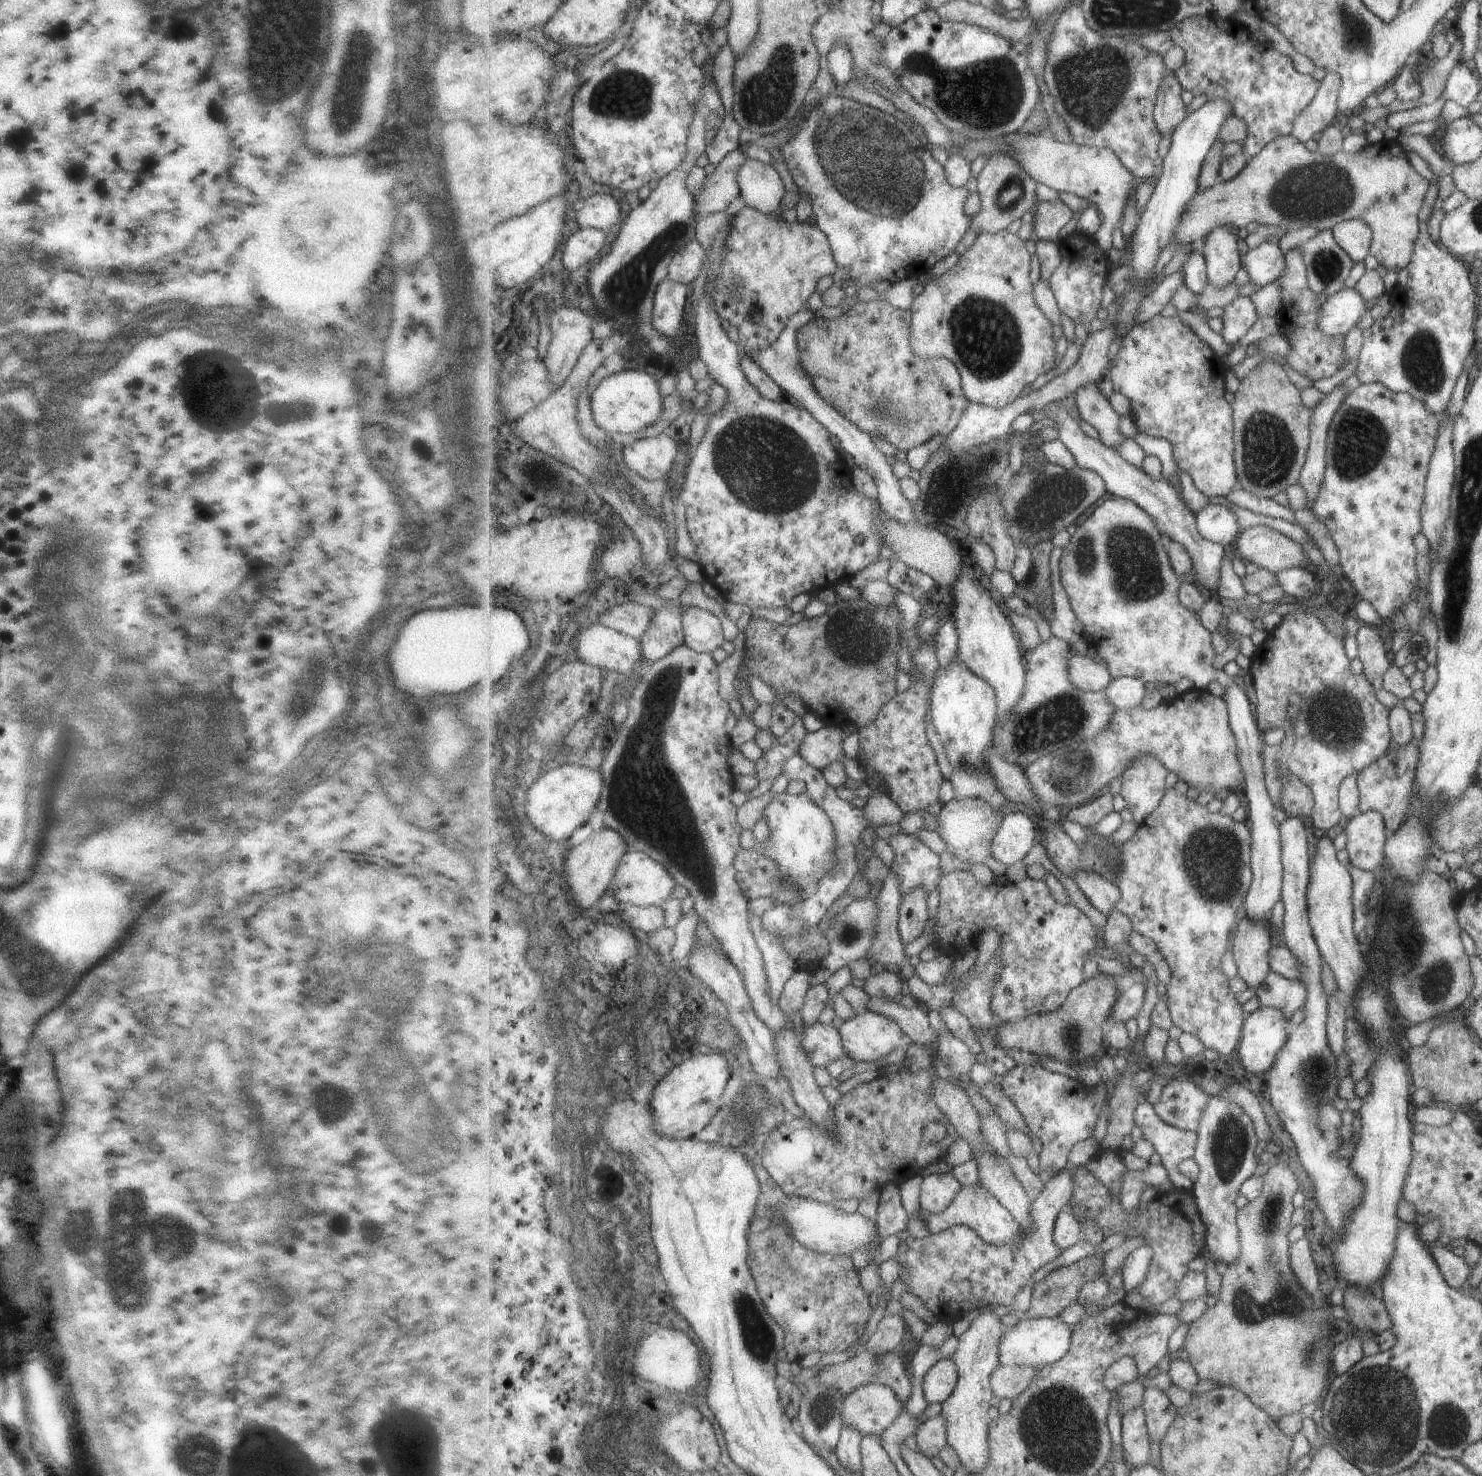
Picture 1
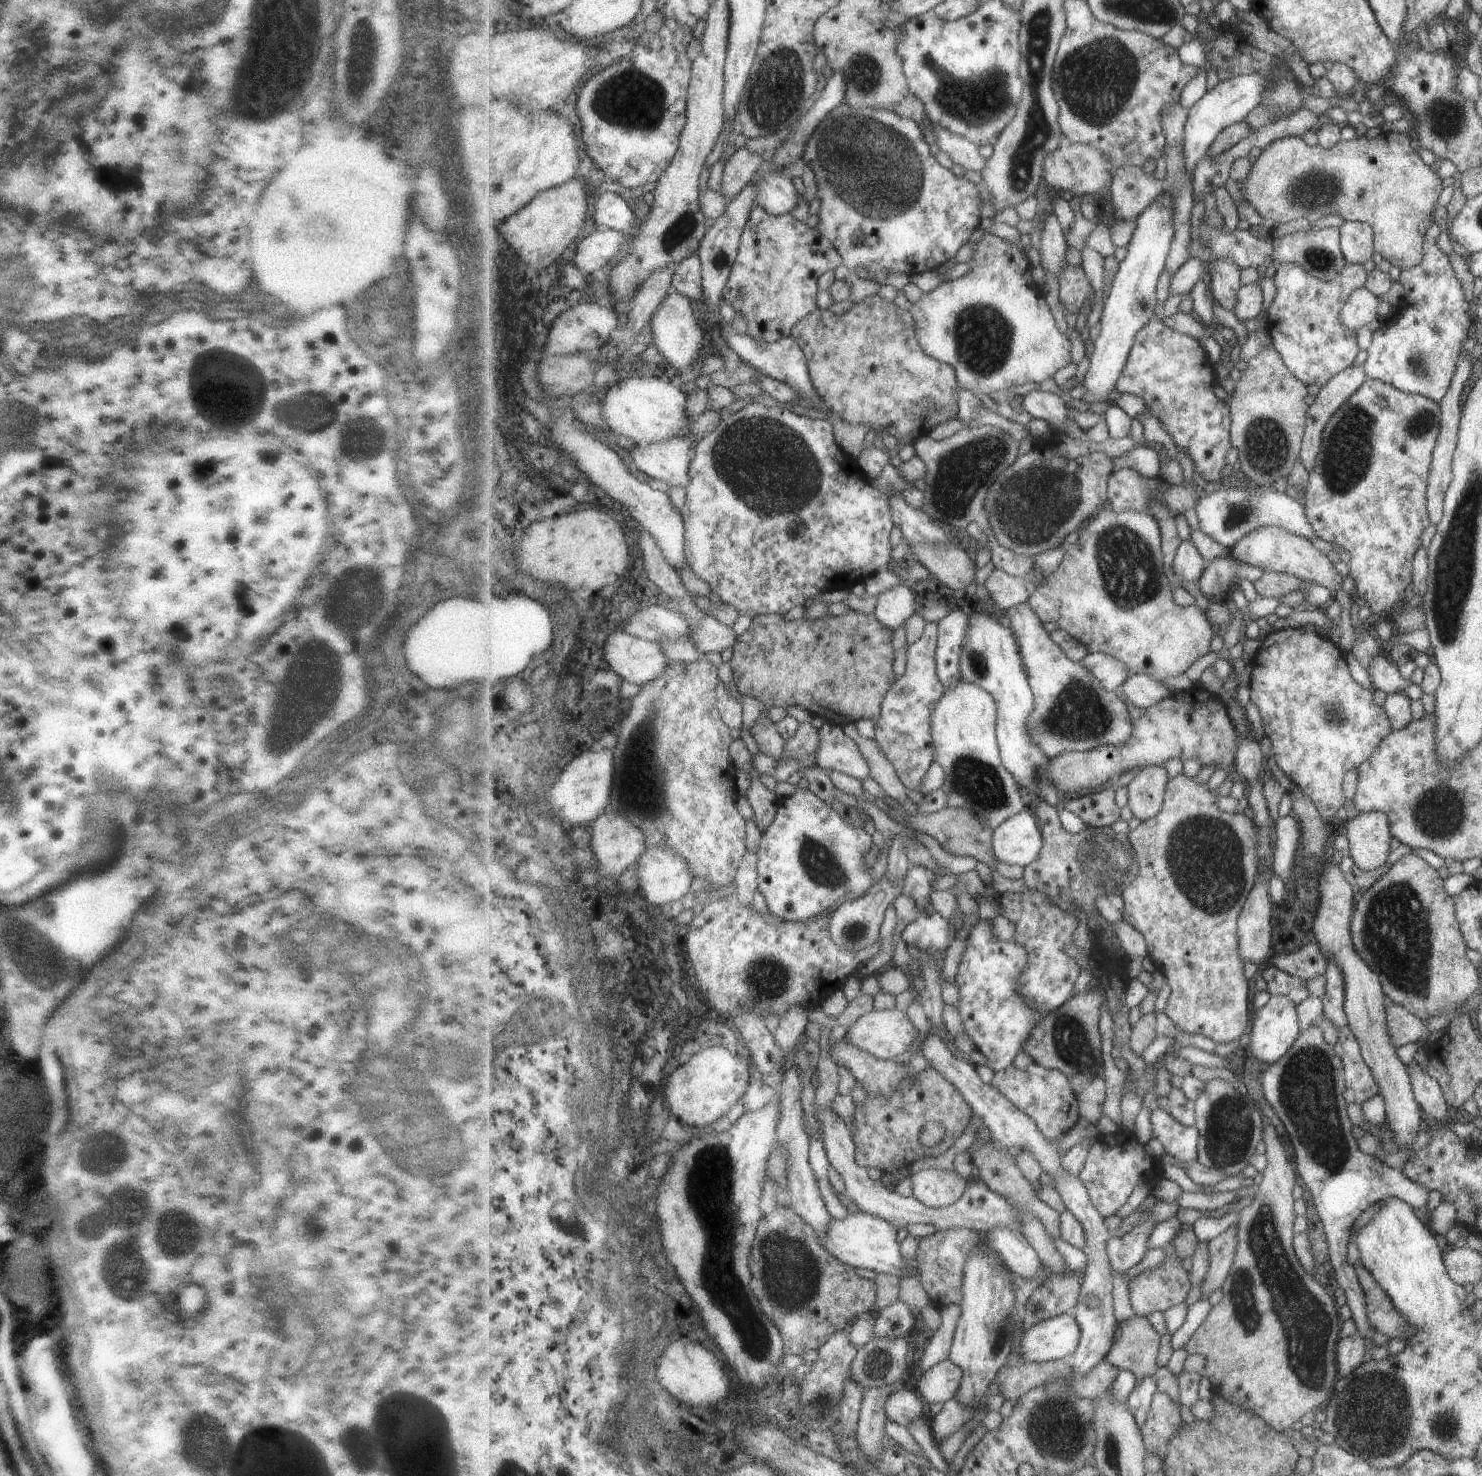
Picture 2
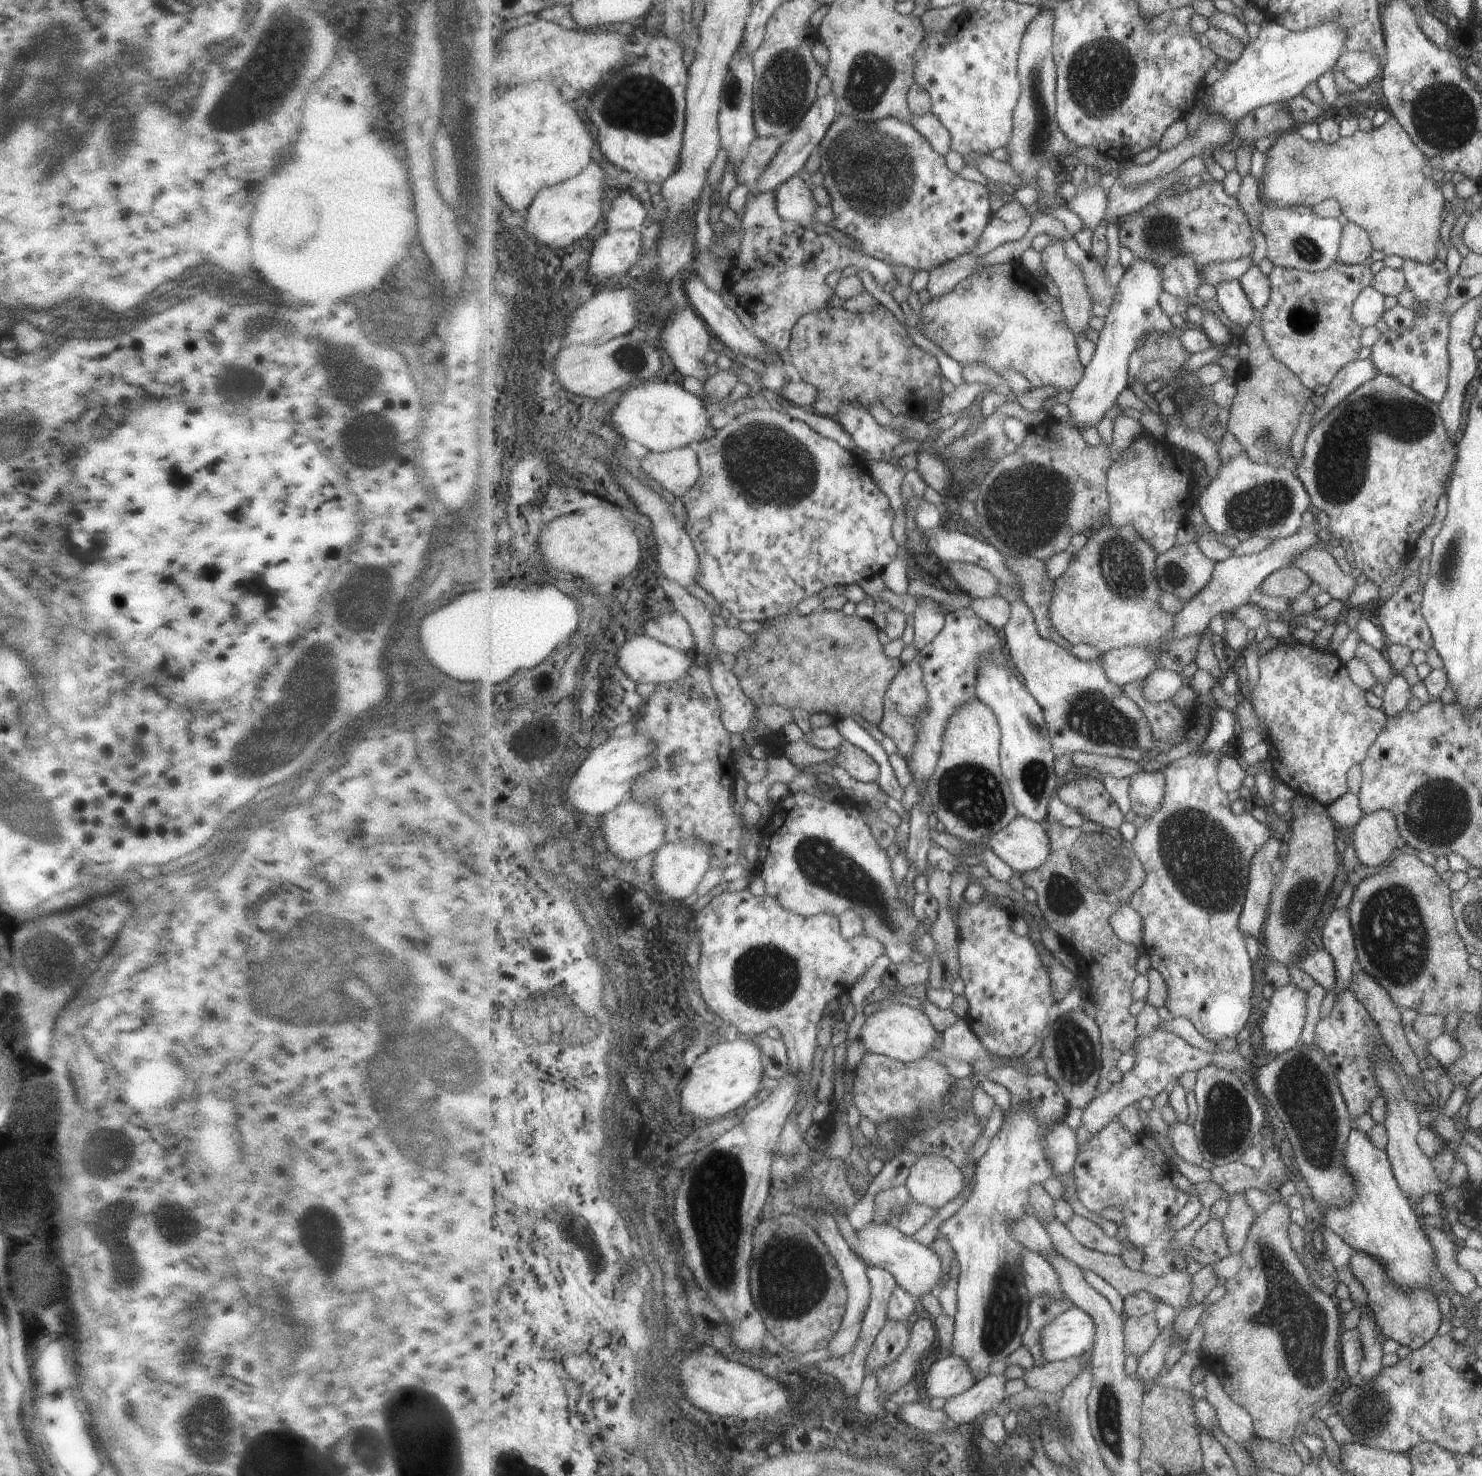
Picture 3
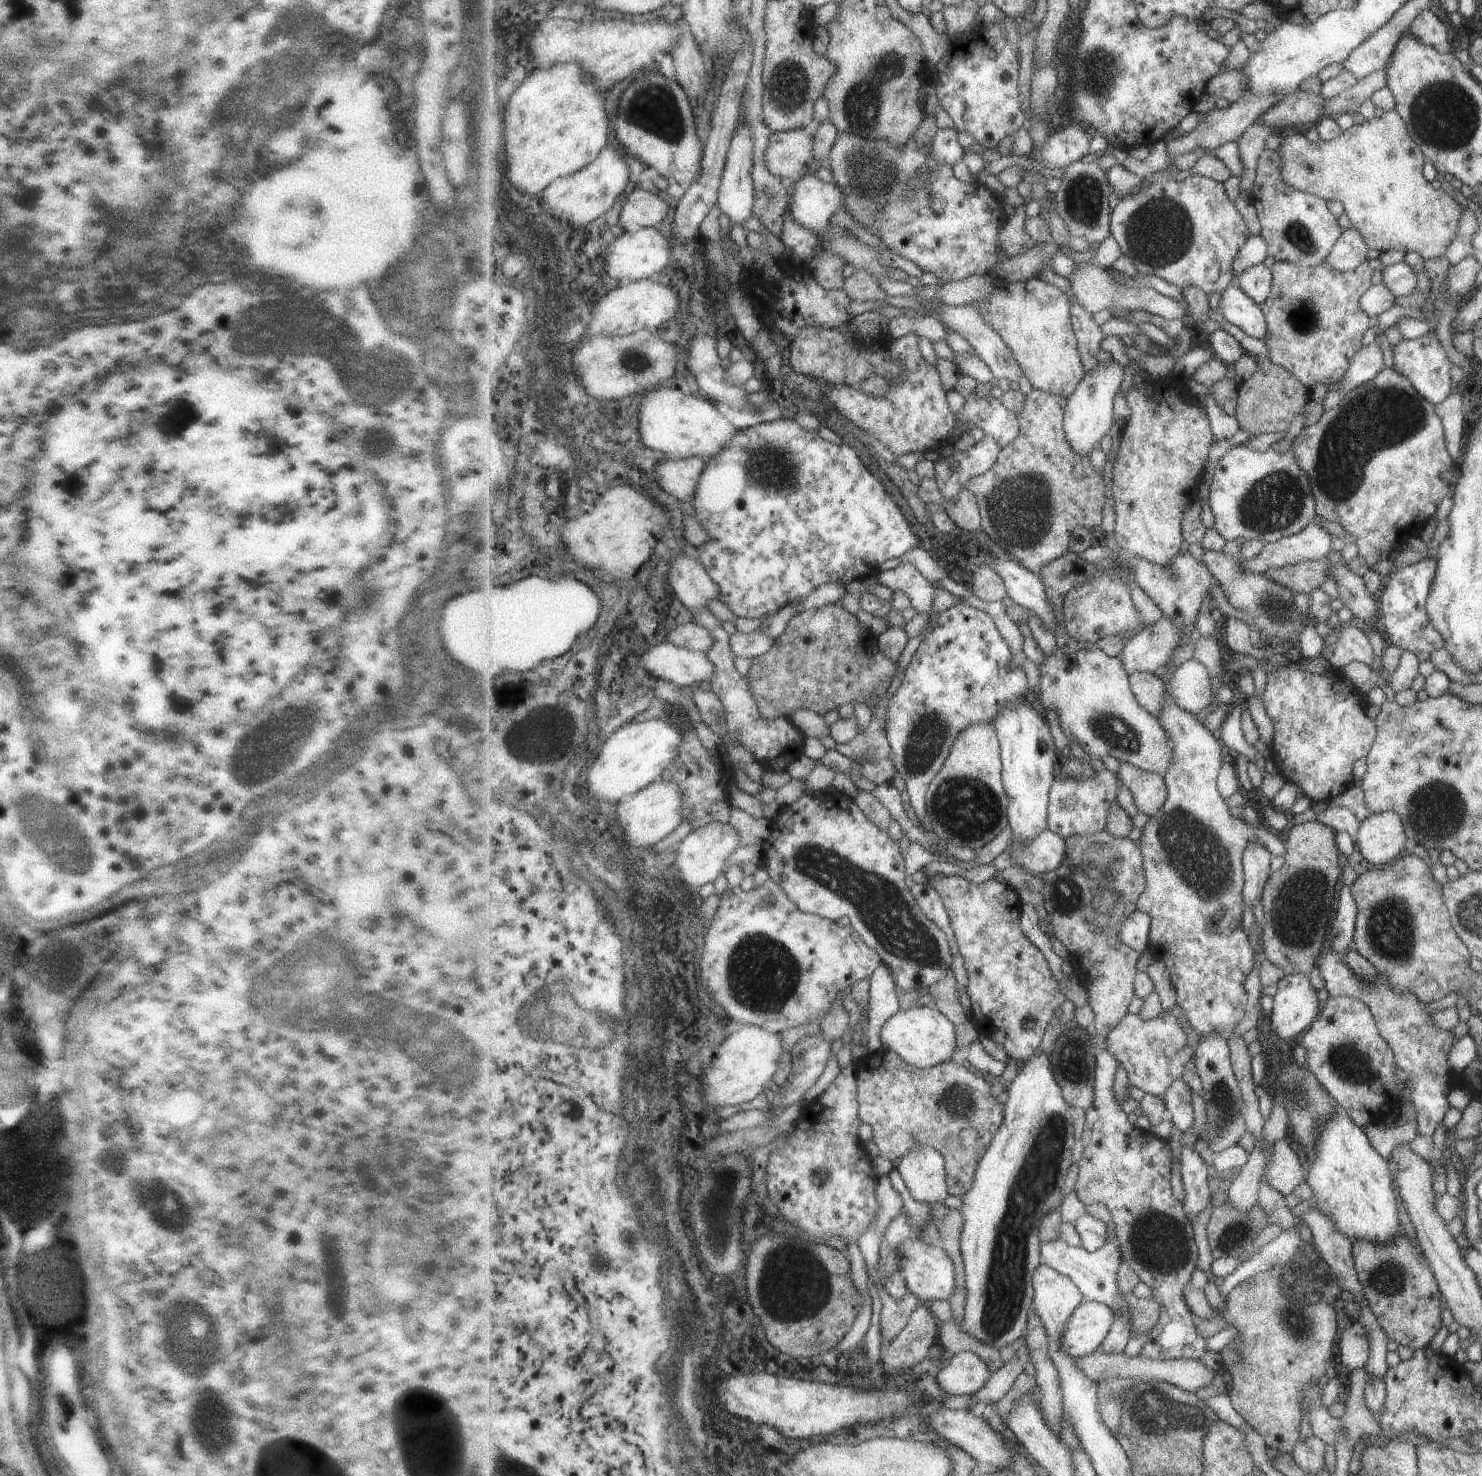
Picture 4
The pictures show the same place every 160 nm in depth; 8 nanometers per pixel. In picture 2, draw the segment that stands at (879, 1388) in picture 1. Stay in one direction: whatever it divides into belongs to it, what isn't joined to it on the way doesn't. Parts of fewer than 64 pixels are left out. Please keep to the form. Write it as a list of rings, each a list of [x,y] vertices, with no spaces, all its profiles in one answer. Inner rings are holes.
[[[901,1385],[899,1390],[892,1392],[885,1405],[886,1416],[889,1421],[907,1427],[913,1420],[923,1416],[924,1403],[915,1392],[911,1392]]]

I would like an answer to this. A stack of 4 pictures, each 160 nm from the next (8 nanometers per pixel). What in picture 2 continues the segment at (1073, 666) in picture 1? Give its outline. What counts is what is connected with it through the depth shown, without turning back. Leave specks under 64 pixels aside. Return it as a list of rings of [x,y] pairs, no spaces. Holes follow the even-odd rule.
[[[1089,653],[1080,663],[1101,681],[1102,688],[1109,691],[1118,692],[1120,686],[1132,675],[1124,661],[1105,653]]]

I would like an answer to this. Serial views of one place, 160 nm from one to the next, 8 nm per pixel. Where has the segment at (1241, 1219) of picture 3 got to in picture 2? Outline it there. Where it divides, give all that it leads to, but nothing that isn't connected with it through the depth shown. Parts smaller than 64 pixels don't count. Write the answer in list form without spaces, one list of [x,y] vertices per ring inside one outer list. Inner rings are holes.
[[[1237,1224],[1230,1226],[1210,1242],[1208,1246],[1210,1265],[1206,1279],[1202,1282],[1199,1300],[1209,1298],[1211,1292],[1222,1288],[1223,1283],[1227,1280],[1237,1252],[1237,1229]]]

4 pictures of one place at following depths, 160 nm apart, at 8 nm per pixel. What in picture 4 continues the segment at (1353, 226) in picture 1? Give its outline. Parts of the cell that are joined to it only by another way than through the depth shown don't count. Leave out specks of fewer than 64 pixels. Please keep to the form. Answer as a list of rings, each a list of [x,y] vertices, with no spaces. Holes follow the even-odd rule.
[[[1351,227],[1341,236],[1333,251],[1329,252],[1324,265],[1337,272],[1349,272],[1364,264],[1367,261],[1367,254],[1369,254],[1368,242],[1359,230]]]

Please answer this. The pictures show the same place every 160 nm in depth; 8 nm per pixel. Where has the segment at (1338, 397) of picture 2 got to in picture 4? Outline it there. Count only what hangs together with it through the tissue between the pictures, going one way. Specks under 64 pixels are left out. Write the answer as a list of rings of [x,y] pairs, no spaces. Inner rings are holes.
[[[1375,341],[1373,344],[1365,345],[1352,361],[1352,367],[1341,382],[1339,394],[1347,395],[1349,390],[1354,390],[1370,382],[1386,367],[1383,364],[1381,346]]]

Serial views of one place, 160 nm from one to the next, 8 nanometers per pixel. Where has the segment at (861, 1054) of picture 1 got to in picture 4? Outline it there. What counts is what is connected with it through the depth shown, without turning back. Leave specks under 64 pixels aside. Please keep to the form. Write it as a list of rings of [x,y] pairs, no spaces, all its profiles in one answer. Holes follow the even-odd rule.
[[[913,1005],[908,1010],[901,1010],[885,1022],[881,1030],[883,1047],[895,1052],[907,1064],[919,1069],[932,1068],[945,1062],[951,1062],[956,1053],[955,1024],[941,1014],[936,1007]]]

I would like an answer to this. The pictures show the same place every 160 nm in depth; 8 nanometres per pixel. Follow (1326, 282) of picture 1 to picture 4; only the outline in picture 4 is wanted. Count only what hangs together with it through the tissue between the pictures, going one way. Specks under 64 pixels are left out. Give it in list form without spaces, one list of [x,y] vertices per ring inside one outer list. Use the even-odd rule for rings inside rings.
[[[1269,150],[1261,154],[1257,166],[1252,200],[1262,225],[1260,236],[1270,245],[1269,256],[1276,261],[1301,264],[1305,267],[1324,265],[1337,242],[1344,235],[1339,220],[1329,210],[1329,201],[1297,190],[1285,182],[1284,159],[1280,151]]]

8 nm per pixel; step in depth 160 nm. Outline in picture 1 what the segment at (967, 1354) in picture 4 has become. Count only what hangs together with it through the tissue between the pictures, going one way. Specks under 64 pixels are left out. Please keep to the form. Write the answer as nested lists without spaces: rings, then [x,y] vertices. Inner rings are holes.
[[[953,1358],[940,1360],[924,1378],[924,1395],[929,1404],[943,1404],[956,1390],[960,1378]]]

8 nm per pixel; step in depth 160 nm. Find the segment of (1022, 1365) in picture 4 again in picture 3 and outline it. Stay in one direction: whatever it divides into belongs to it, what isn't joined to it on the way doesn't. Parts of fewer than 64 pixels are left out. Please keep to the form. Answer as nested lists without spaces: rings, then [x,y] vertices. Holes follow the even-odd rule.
[[[992,1375],[977,1381],[968,1391],[946,1399],[943,1410],[956,1426],[967,1427],[985,1411],[995,1409],[1007,1398],[1005,1375]]]

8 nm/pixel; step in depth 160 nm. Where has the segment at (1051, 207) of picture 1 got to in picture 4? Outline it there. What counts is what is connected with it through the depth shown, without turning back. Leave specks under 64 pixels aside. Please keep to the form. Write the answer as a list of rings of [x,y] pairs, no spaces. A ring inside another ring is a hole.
[[[1073,290],[1068,292],[1069,298],[1073,300],[1072,308],[1072,320],[1074,332],[1078,341],[1078,349],[1080,350],[1082,362],[1085,368],[1085,372],[1093,372],[1099,368],[1099,362],[1097,362],[1097,353],[1101,349],[1101,340],[1104,339],[1103,330],[1100,326],[1097,326],[1097,322],[1093,320],[1093,314],[1087,312],[1077,300],[1075,300],[1075,294]]]

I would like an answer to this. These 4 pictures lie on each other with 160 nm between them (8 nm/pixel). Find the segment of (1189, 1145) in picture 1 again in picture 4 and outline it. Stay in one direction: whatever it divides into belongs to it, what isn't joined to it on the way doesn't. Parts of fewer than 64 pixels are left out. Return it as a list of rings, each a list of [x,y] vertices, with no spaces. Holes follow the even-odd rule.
[[[1195,1145],[1181,1148],[1180,1164],[1185,1186],[1186,1212],[1194,1218],[1199,1212],[1211,1206],[1211,1188],[1209,1188],[1209,1165],[1203,1156],[1195,1152]]]

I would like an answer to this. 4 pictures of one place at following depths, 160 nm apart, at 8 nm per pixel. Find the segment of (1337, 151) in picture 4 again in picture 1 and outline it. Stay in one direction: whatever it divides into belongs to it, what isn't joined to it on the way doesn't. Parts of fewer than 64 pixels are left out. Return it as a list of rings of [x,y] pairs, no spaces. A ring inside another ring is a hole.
[[[1292,134],[1272,140],[1258,155],[1248,159],[1247,166],[1230,181],[1217,183],[1214,187],[1199,190],[1188,204],[1183,219],[1178,224],[1173,240],[1178,247],[1184,244],[1200,244],[1217,227],[1233,225],[1237,229],[1249,226],[1251,222],[1259,225],[1273,225],[1285,231],[1315,227],[1317,230],[1333,229],[1337,224],[1349,219],[1363,219],[1372,228],[1371,254],[1387,271],[1401,270],[1411,256],[1411,249],[1417,236],[1417,211],[1423,202],[1425,190],[1429,188],[1427,179],[1421,178],[1411,170],[1399,144],[1381,140],[1365,147],[1358,153],[1339,151],[1334,155],[1305,148]]]

